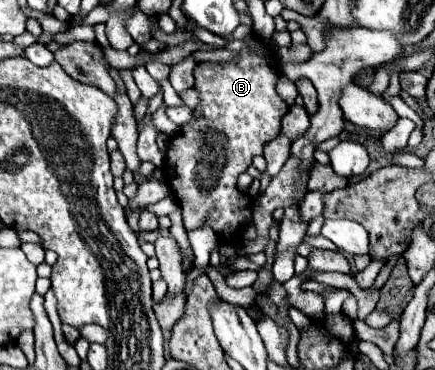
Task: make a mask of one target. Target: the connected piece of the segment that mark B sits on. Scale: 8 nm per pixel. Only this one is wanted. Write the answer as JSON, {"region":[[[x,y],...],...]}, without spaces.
{"region":[[[243,49],[243,51],[241,51],[241,57],[239,57],[237,61],[217,63],[217,65],[215,65],[215,63],[197,63],[195,73],[193,73],[193,75],[195,75],[195,89],[201,93],[201,105],[195,109],[197,119],[191,121],[191,123],[187,123],[187,125],[183,127],[183,131],[181,131],[177,137],[171,139],[169,149],[167,149],[167,155],[165,155],[165,167],[169,167],[169,171],[167,171],[167,181],[169,181],[169,185],[171,185],[173,193],[175,193],[177,203],[181,205],[185,227],[203,227],[203,225],[209,225],[209,227],[211,227],[213,231],[217,231],[217,233],[221,233],[221,231],[231,231],[231,235],[239,235],[239,231],[243,231],[243,227],[253,225],[253,203],[255,203],[255,201],[253,201],[249,195],[245,195],[245,193],[241,193],[241,191],[237,189],[237,177],[239,177],[243,171],[247,171],[247,167],[251,165],[251,157],[253,157],[255,153],[261,155],[261,153],[263,153],[263,145],[269,143],[271,139],[275,139],[275,137],[281,133],[281,119],[283,119],[283,115],[289,111],[289,105],[287,105],[287,103],[277,95],[277,91],[275,91],[277,73],[279,73],[279,65],[277,65],[275,57],[255,55],[255,53],[251,53],[249,49]]]}

